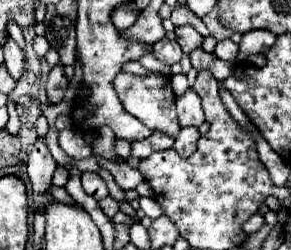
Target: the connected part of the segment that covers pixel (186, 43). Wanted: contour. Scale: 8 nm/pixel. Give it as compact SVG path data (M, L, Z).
M191 25L177 27L177 29L175 29L175 35L177 35L177 37L175 37L177 43L181 45L181 49L183 49L185 53L191 53L191 51L199 49L201 43L203 43L203 37L201 37Z

